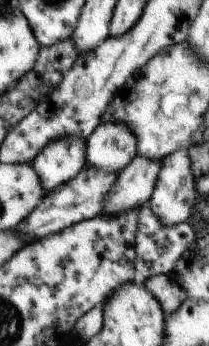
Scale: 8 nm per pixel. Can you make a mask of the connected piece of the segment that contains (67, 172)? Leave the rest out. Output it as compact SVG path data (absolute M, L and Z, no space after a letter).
M73 137L52 142L39 153L32 169L35 169L45 192L72 181L87 167L85 149L85 140Z

